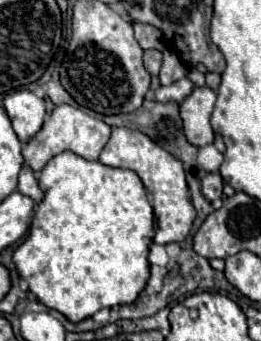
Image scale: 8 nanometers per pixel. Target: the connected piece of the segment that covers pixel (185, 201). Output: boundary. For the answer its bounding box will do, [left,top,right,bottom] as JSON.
[99,127,195,245]

